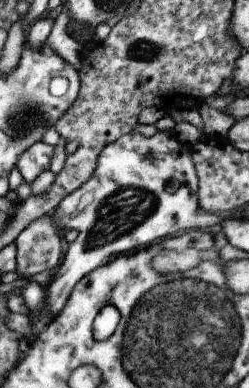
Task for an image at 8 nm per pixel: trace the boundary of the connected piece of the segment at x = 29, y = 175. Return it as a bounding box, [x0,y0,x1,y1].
[17,141,54,183]

